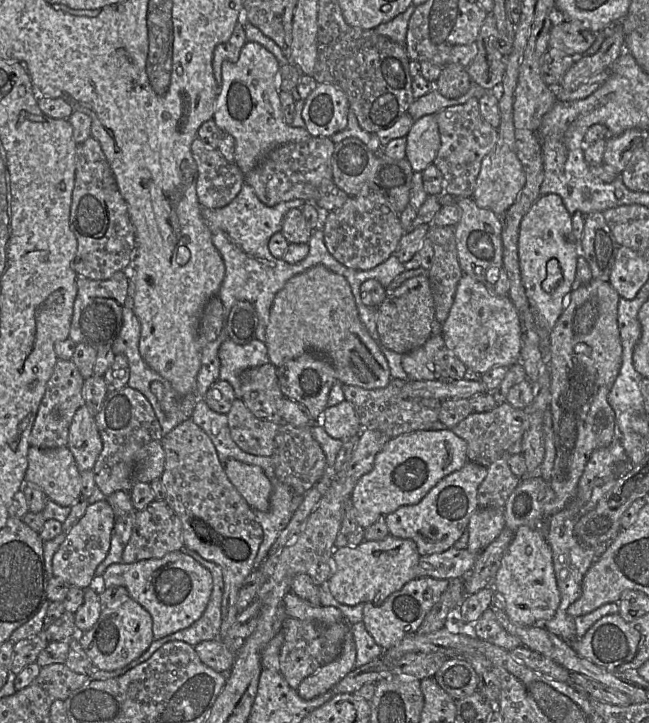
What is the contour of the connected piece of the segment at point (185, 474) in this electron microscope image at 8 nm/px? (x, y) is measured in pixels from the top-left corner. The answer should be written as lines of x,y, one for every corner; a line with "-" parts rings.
191,419
185,420
165,434
160,442
166,459
164,472
160,477
166,492
164,500
181,519
185,548
216,563
222,569
222,623
216,640
231,646
237,655
239,642
229,639
228,631
240,613
237,606
238,593
253,571
254,561
263,541
263,529
254,510
228,479
213,442
201,427

